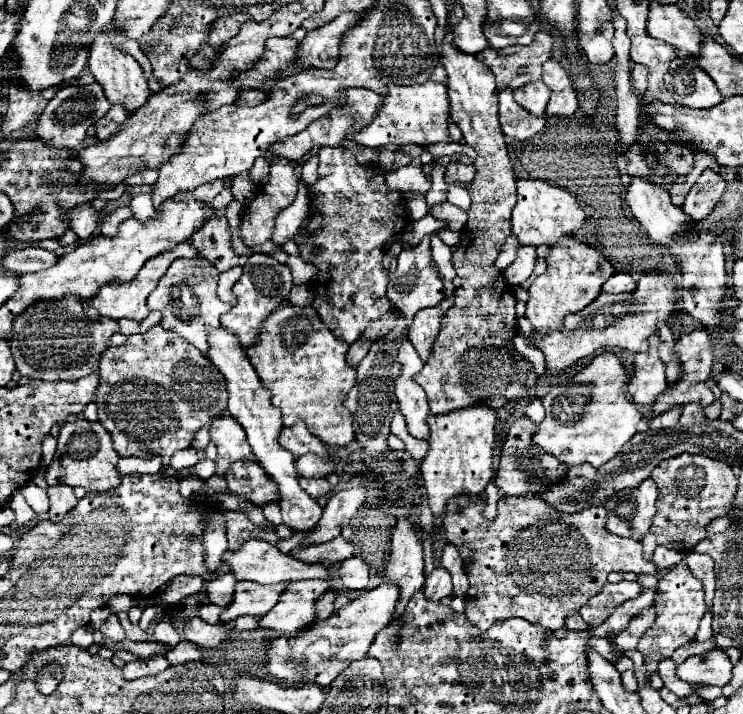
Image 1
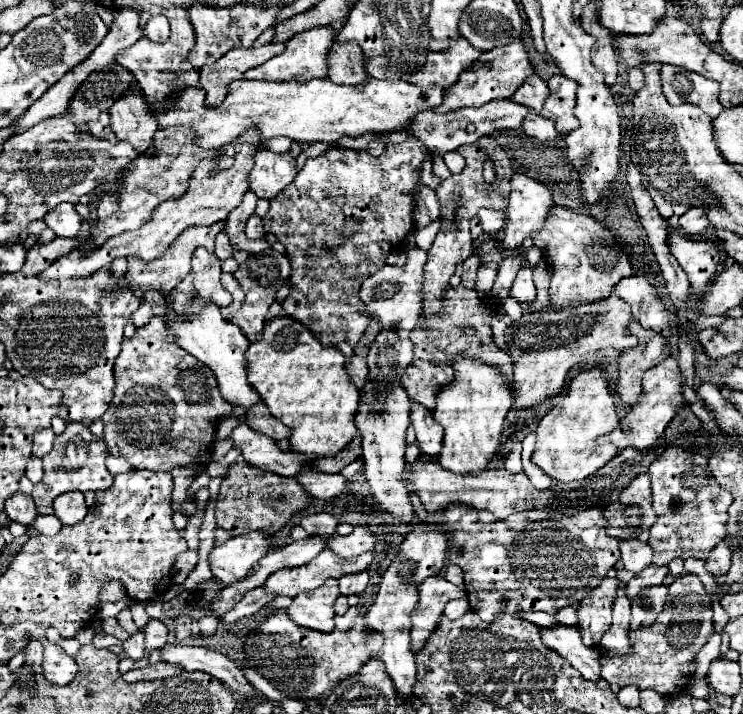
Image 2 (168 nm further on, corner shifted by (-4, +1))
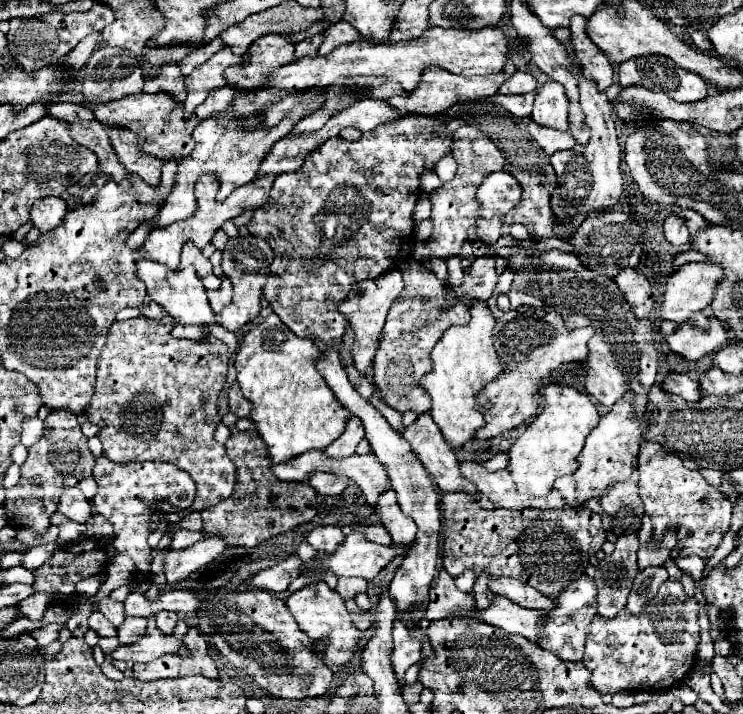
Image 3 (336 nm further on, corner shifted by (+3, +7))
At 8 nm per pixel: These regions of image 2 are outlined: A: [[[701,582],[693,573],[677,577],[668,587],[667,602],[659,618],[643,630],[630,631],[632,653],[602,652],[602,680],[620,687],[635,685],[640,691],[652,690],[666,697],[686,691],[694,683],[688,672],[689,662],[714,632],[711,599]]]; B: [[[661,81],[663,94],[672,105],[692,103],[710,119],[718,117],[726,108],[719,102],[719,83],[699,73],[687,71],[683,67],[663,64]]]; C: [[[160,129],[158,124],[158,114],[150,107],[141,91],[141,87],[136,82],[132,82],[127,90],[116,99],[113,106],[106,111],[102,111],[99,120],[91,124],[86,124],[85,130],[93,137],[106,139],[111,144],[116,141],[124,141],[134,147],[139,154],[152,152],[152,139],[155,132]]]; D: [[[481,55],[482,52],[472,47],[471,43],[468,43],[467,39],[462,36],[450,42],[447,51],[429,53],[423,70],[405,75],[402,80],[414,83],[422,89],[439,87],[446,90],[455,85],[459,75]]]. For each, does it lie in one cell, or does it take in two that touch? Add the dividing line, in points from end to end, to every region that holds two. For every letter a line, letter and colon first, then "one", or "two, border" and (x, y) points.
A: one
B: one
C: two, border (108, 110), (110, 126), (117, 140)
D: one

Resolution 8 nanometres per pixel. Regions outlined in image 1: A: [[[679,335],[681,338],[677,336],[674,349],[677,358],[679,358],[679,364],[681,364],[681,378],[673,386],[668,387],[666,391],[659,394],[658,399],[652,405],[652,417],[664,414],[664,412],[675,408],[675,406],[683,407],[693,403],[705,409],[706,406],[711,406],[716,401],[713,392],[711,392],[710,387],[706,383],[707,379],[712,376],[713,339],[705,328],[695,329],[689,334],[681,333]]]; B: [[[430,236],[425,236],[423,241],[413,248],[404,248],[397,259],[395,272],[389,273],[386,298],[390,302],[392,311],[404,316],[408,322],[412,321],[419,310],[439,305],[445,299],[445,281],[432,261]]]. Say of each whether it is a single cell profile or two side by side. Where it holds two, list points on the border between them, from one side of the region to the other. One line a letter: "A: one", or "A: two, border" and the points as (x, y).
A: one
B: one

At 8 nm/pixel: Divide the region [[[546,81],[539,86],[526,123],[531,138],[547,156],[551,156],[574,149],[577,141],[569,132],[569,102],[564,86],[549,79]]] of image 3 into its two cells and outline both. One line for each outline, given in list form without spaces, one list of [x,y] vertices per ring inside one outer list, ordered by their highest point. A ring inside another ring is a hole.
[[[549,79],[546,81],[539,86],[529,119],[544,128],[567,131],[569,102],[564,86]]]
[[[528,119],[526,123],[529,135],[547,156],[574,149],[577,146],[577,141],[569,130],[557,131],[556,129],[544,128],[542,125],[537,125],[534,121],[531,121],[531,119]]]

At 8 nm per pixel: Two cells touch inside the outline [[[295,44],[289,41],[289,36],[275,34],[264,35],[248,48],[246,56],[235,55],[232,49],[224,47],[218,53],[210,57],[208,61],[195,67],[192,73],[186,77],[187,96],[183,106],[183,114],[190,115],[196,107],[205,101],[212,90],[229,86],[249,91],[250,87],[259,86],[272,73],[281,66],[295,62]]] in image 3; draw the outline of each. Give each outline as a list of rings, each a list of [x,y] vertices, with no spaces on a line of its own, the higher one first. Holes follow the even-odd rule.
[[[264,35],[248,48],[246,60],[241,66],[225,69],[223,76],[227,86],[241,91],[259,86],[273,70],[295,62],[294,48],[289,36]]]
[[[224,47],[210,57],[208,61],[195,67],[186,77],[187,96],[183,106],[183,114],[190,115],[196,107],[205,101],[212,90],[227,86],[223,72],[225,69],[241,66],[246,56],[235,55],[232,49]]]

